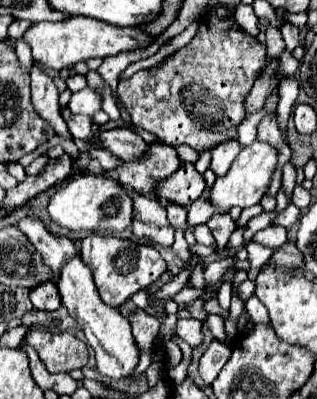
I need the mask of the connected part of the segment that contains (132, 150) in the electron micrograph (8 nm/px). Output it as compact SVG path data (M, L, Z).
M127 128L105 130L99 134L99 138L103 138L105 150L115 154L123 162L141 160L149 150L149 144L145 144L139 134L135 134L133 130L127 130Z

